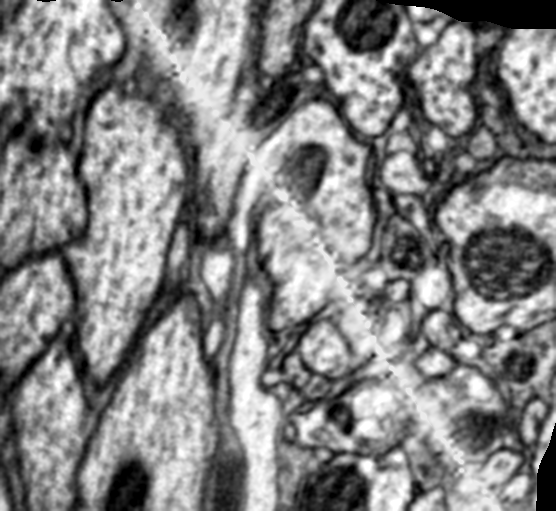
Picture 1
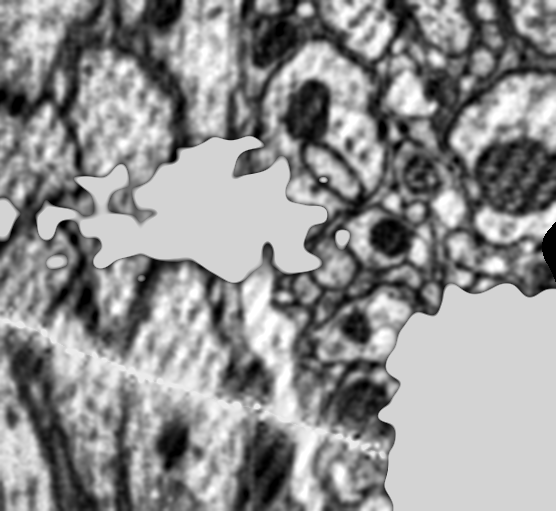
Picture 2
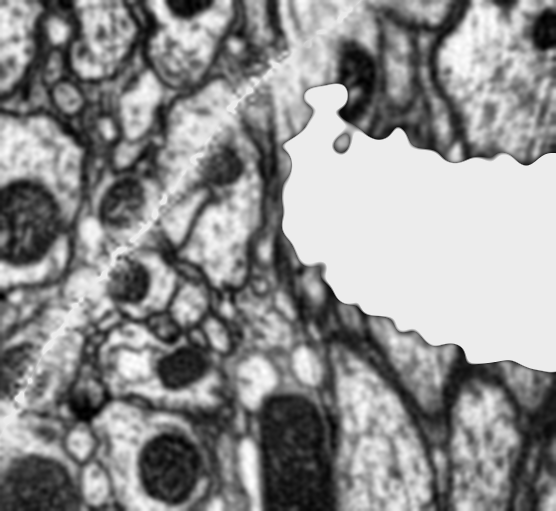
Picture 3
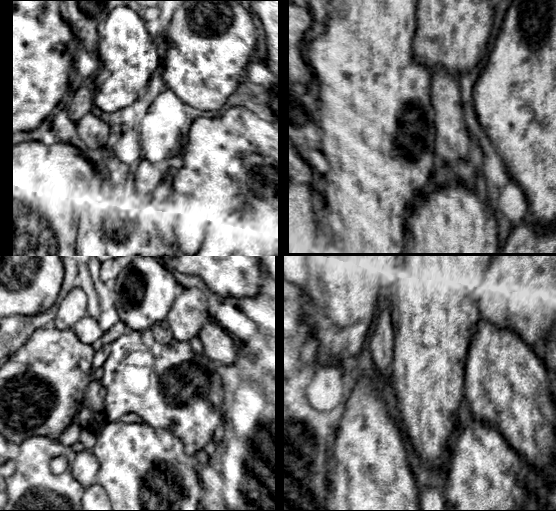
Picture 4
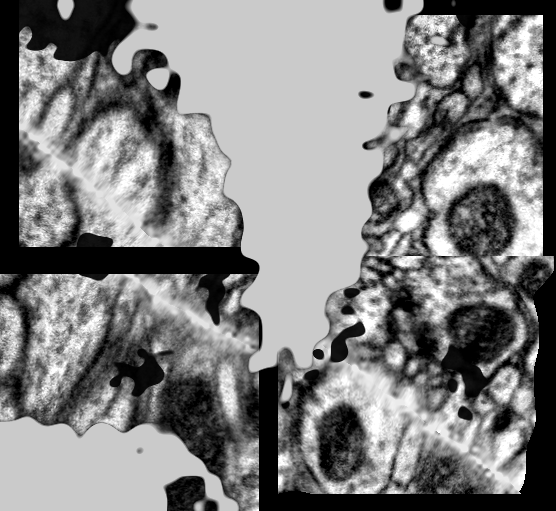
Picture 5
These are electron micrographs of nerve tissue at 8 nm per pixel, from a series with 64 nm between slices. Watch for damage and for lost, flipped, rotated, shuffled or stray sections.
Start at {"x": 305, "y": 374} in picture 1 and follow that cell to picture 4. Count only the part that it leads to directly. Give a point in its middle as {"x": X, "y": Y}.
{"x": 217, "y": 347}

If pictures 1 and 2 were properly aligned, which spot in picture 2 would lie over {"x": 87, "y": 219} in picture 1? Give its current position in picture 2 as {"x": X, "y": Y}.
{"x": 84, "y": 158}

